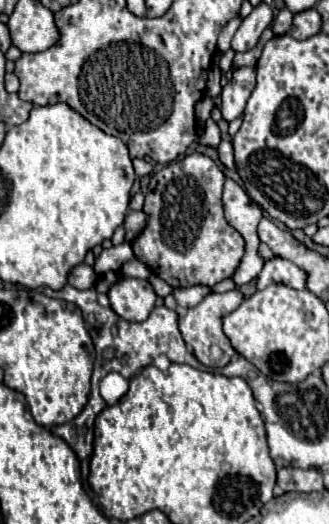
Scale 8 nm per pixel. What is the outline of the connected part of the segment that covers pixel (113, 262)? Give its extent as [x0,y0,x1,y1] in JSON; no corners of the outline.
[92,242,134,274]

